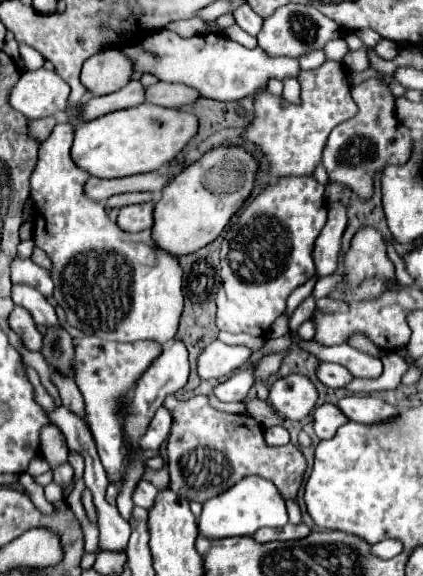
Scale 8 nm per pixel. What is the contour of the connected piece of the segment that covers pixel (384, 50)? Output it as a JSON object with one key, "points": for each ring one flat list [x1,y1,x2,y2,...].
{"points":[[381,38,381,40,375,44,373,50,375,50,377,56,381,56,383,60,393,60,393,58,399,54,397,42,391,42,391,40,385,40,385,38]]}

